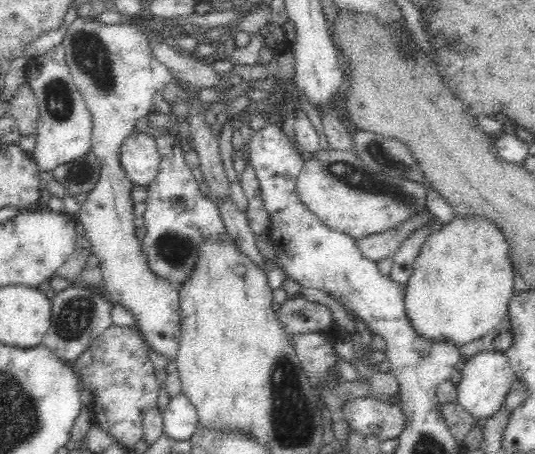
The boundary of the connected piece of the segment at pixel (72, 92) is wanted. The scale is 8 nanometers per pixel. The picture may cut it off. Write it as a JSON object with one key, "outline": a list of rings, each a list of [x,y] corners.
{"outline":[[[62,43],[46,54],[31,57],[26,67],[26,83],[38,102],[40,115],[35,132],[36,144],[31,154],[41,171],[47,173],[58,166],[84,157],[92,145],[92,114],[70,73]]]}

